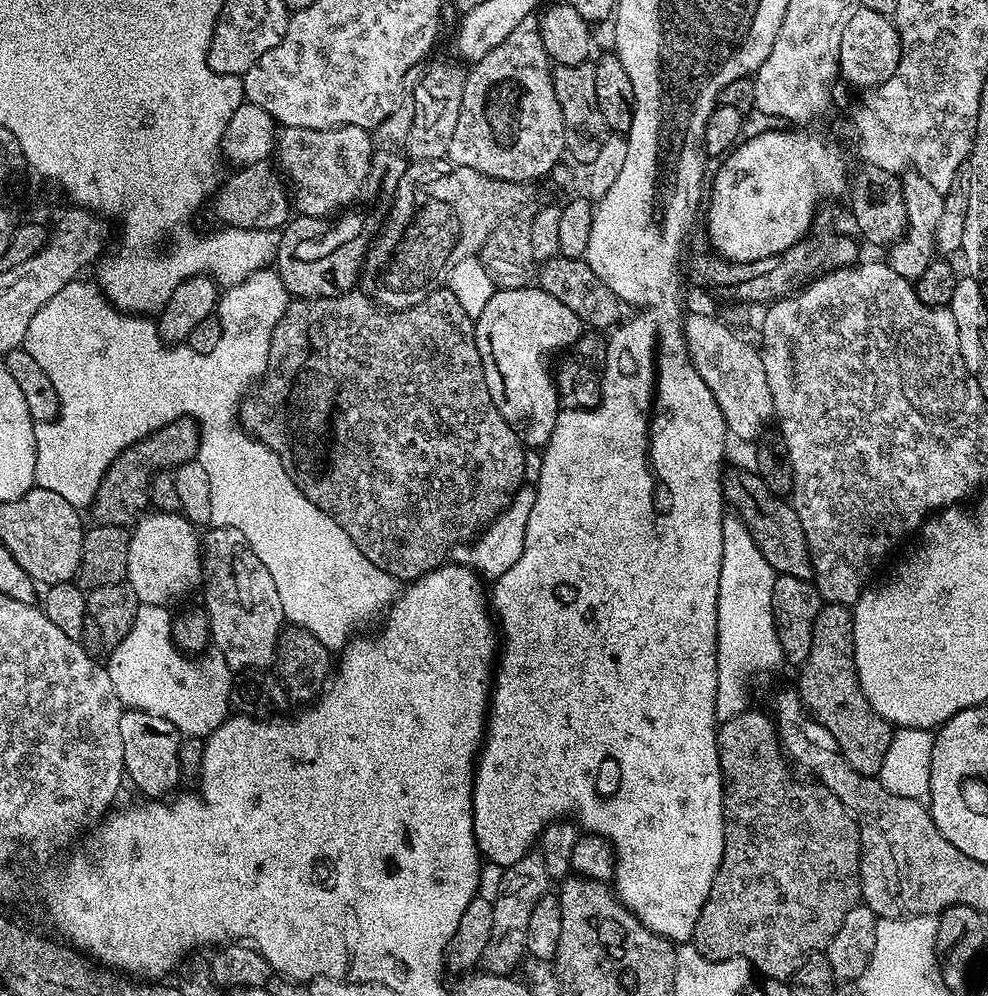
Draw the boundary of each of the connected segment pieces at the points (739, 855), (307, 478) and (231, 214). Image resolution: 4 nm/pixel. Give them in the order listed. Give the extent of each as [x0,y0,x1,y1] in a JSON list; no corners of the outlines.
[[691,710,861,980],[238,286,525,582],[214,163,290,230]]

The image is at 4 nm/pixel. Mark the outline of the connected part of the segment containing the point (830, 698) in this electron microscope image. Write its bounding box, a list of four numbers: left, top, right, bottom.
[798,604,894,776]

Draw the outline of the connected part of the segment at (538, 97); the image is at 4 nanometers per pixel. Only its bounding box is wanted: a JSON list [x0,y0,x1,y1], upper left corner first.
[447,16,566,182]

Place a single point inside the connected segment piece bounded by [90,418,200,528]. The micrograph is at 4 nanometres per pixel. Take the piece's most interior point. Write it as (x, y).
(124, 491)

